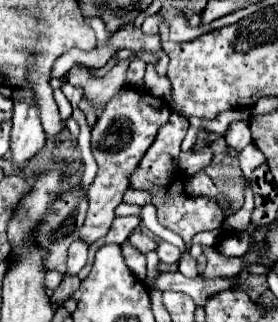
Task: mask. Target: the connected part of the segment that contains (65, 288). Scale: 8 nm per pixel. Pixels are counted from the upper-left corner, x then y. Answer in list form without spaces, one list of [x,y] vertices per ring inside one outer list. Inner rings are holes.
[[[63,276],[63,282],[55,288],[55,292],[53,292],[53,296],[51,296],[51,302],[57,304],[57,302],[61,302],[61,300],[67,300],[67,298],[79,288],[79,284],[81,284],[79,276]]]

